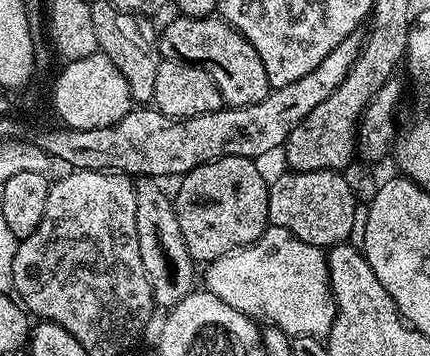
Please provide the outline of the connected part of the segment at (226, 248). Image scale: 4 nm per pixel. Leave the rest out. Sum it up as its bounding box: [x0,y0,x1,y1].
[173,157,268,265]

